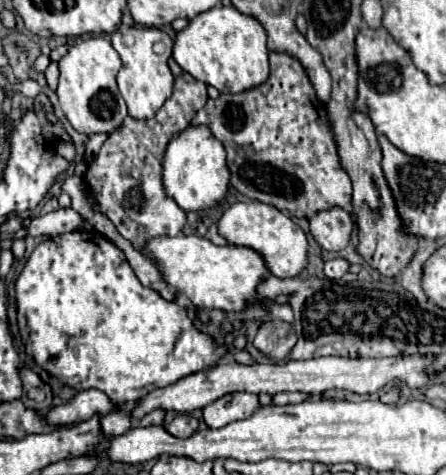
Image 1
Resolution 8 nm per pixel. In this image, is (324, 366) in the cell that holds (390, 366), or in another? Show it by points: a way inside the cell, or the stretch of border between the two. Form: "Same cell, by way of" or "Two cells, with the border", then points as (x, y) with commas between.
Same cell, by way of (357, 369)

